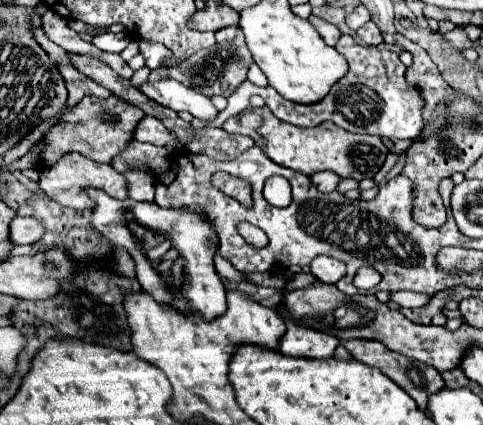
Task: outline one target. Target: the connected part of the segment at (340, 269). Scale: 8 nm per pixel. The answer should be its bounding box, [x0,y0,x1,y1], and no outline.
[312,257,346,283]

